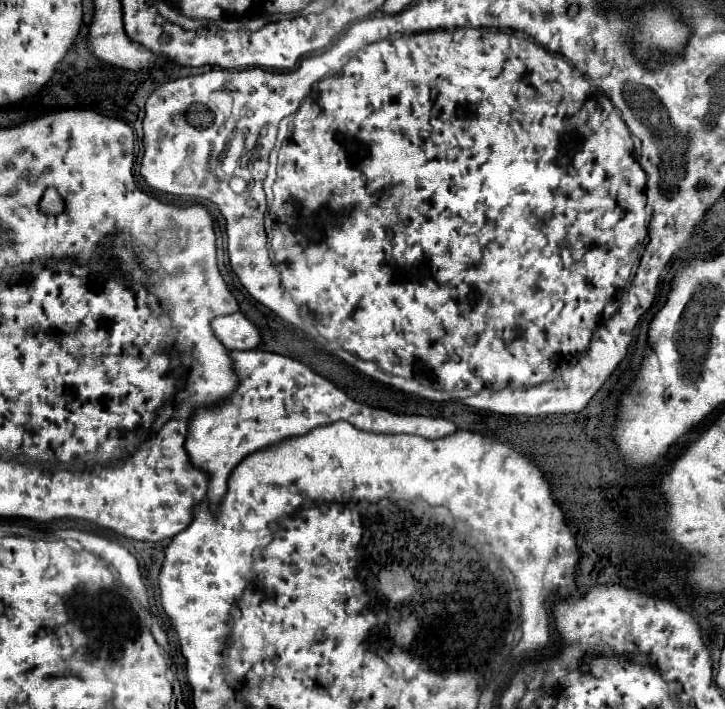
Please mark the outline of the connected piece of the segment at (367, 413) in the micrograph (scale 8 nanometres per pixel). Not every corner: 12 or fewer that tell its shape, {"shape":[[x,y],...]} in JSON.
{"shape":[[231,351],[237,391],[189,421],[207,499],[251,453],[347,421],[427,439],[457,427],[357,403],[301,361]]}

